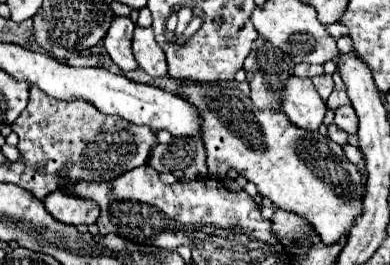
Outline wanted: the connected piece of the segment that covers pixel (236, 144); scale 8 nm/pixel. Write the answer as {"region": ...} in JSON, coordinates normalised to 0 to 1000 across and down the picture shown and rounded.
{"region":[[[482,313],[477,343],[462,351],[472,374],[513,404],[513,434],[523,434],[523,555],[533,577],[533,660],[549,675],[574,675],[585,638],[605,638],[636,683],[646,683],[662,721],[687,743],[713,789],[759,804],[779,819],[800,864],[821,887],[831,925],[856,925],[877,894],[892,894],[913,826],[933,796],[933,660],[923,638],[897,615],[877,570],[877,547],[851,525],[779,494],[738,457],[723,419],[667,419],[651,404],[641,366],[615,351],[605,328],[579,313]]]}

